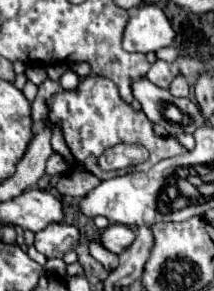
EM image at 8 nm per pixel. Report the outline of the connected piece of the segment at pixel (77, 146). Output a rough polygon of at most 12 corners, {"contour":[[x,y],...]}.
{"contour":[[88,75],[48,101],[48,119],[76,161],[100,179],[98,157],[140,143],[134,171],[186,153],[124,103],[106,77]]}

